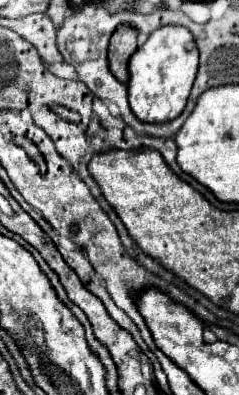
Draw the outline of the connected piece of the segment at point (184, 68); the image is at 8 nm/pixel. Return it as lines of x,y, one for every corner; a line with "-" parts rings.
163,25
153,31
143,47
129,59
129,105
145,123
165,123
175,119
187,103
191,85
197,75
199,49
193,33
181,25

